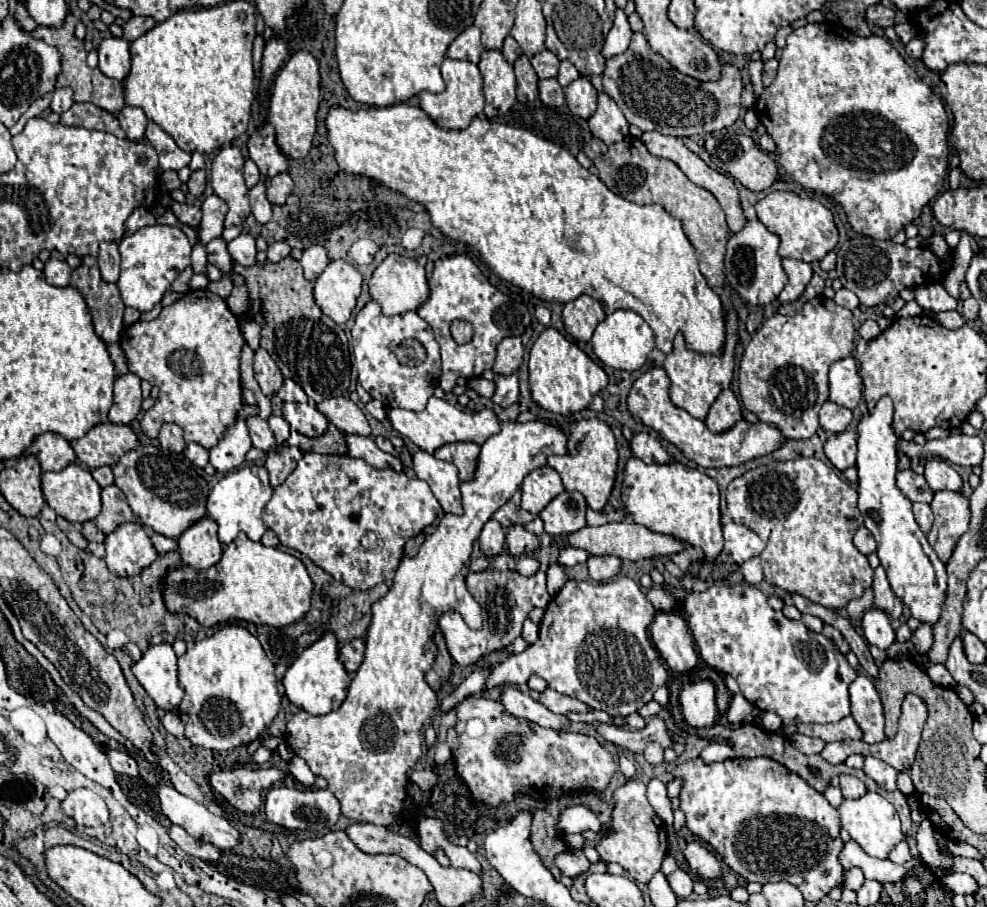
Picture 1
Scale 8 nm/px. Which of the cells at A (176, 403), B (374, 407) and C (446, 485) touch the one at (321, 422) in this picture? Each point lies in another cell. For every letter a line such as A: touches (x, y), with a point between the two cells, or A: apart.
A: apart
B: apart
C: apart

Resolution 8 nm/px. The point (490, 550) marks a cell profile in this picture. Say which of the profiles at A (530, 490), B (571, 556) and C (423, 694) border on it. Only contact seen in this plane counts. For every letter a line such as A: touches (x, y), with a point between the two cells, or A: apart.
A: apart
B: apart
C: touches (482, 528)

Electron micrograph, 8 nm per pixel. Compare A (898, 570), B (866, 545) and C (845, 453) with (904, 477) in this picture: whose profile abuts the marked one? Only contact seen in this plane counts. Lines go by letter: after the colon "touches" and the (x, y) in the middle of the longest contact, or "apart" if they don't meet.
A: touches (901, 490)
B: apart
C: apart

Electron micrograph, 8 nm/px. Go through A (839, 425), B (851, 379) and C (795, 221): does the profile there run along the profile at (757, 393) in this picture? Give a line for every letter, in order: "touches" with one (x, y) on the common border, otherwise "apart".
A: touches (819, 411)
B: touches (828, 372)
C: apart

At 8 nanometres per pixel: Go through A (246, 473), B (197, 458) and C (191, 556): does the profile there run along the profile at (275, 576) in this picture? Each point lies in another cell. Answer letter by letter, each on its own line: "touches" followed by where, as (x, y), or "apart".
A: touches (246, 535)
B: apart
C: touches (207, 569)

